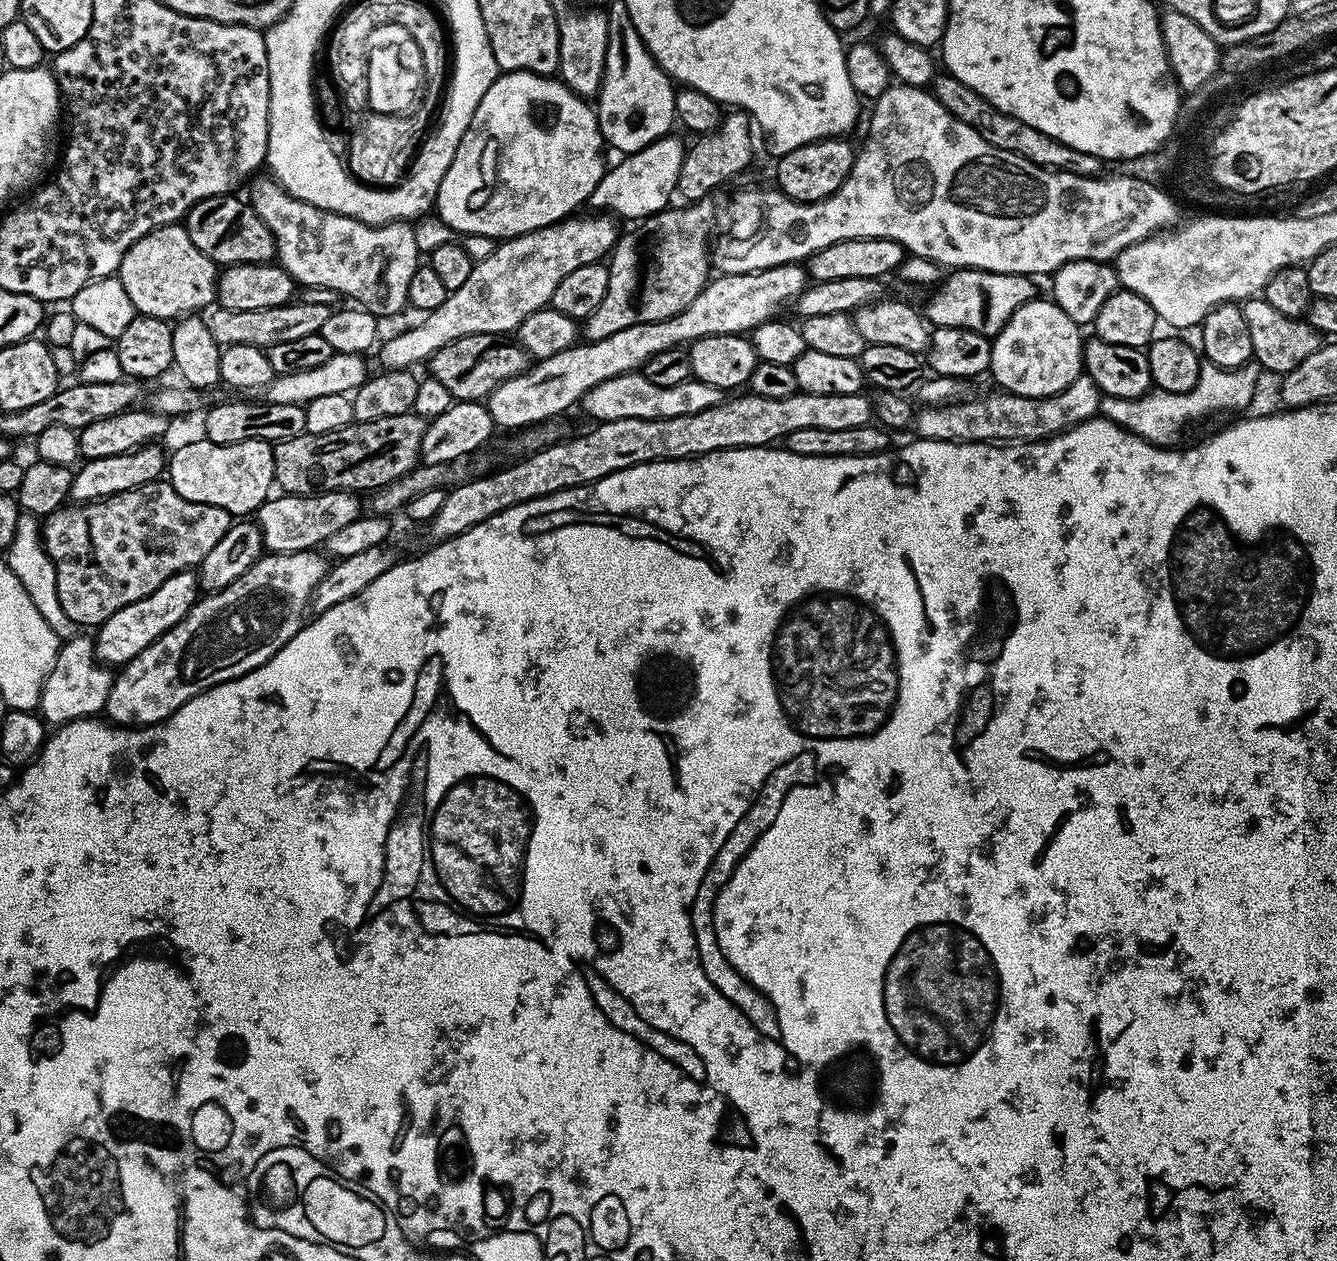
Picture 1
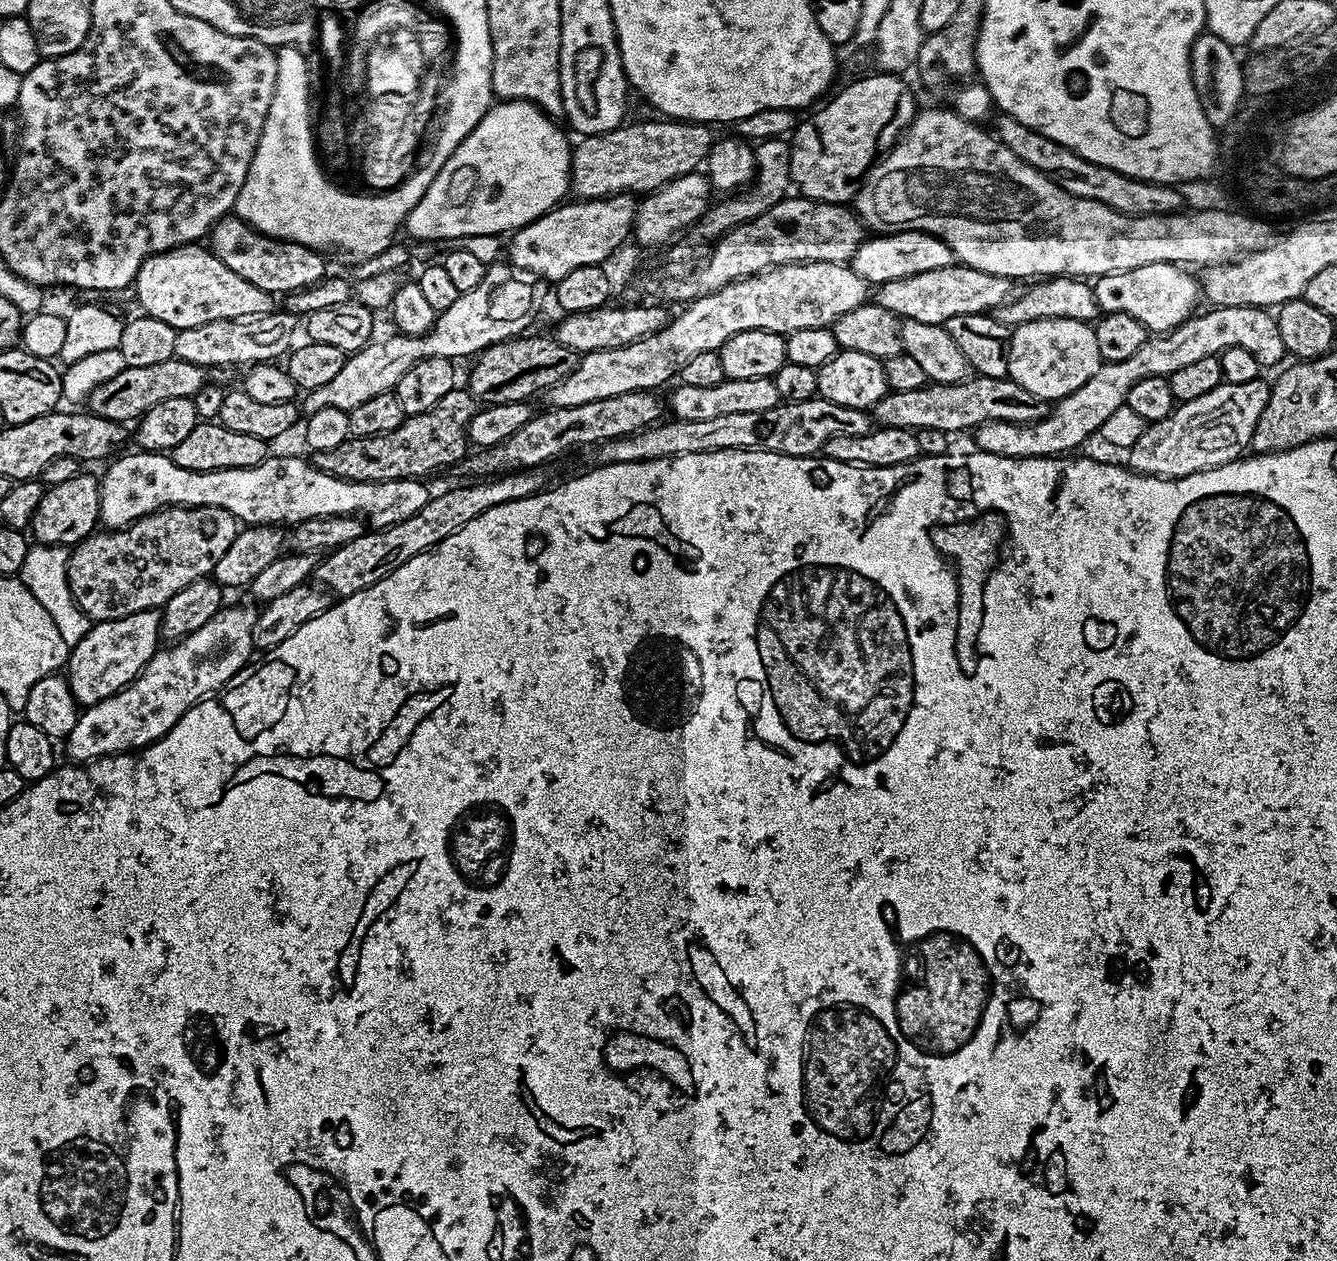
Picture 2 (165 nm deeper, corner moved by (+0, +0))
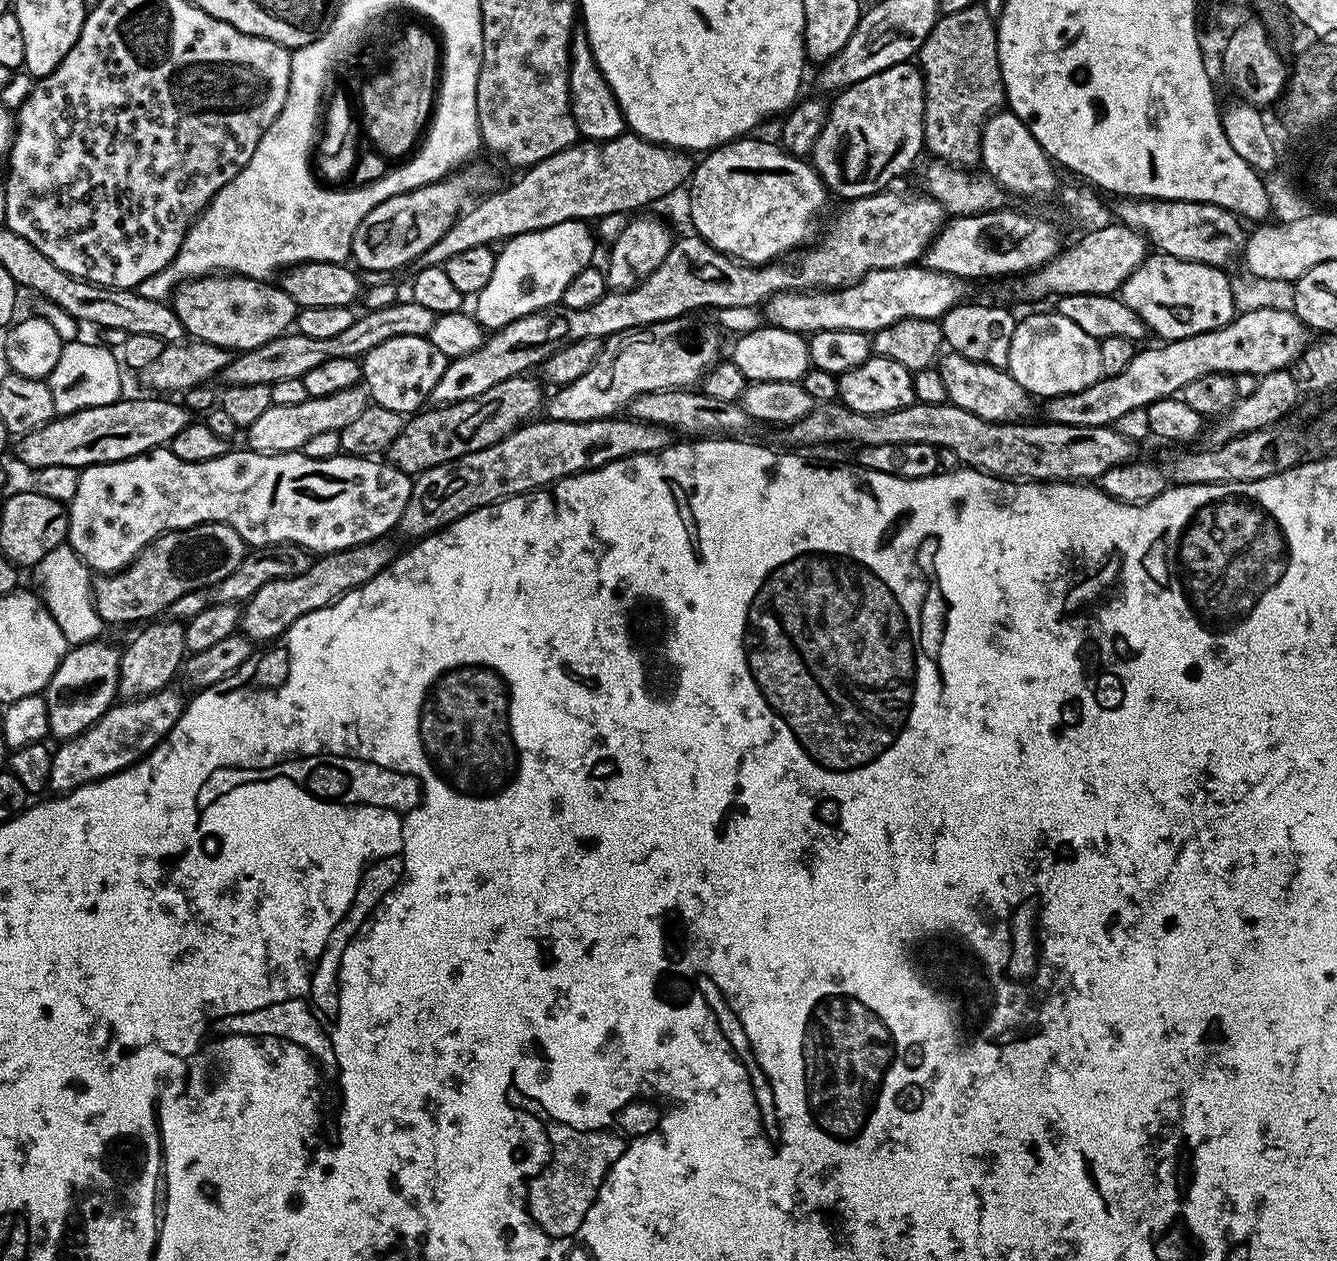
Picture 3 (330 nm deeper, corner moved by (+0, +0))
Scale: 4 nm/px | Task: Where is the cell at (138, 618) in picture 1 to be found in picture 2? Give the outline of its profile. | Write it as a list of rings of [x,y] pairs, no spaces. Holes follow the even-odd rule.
[[[155,608],[126,614],[126,618],[93,623],[92,629],[86,634],[86,638],[82,638],[82,642],[78,642],[68,653],[66,679],[77,705],[97,704],[106,698],[110,698],[115,692],[122,691],[148,665],[150,658],[158,651],[161,640],[160,612]]]

